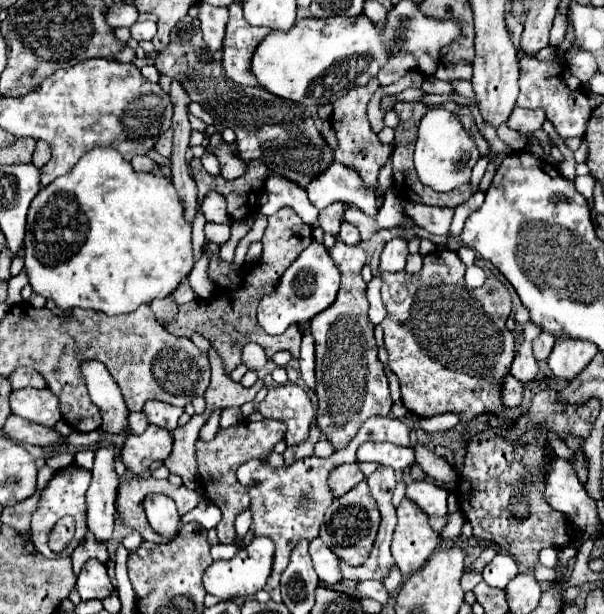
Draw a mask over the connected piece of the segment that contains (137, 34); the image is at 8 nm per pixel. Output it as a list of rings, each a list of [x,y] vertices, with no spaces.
[[[136,22],[132,28],[132,38],[134,40],[152,40],[156,34],[156,22]]]

